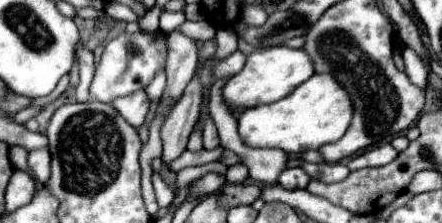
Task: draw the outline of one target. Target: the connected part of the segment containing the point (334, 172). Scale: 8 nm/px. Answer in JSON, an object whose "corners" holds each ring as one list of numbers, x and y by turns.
{"corners":[[341,162,337,164,318,164,318,163,304,163,303,166,306,172,313,180,321,180,321,182,339,182,345,180,349,174,349,168]]}

